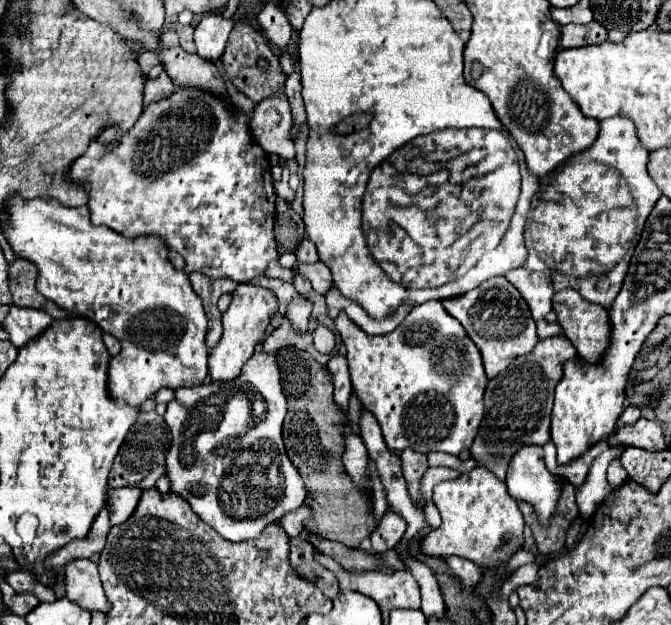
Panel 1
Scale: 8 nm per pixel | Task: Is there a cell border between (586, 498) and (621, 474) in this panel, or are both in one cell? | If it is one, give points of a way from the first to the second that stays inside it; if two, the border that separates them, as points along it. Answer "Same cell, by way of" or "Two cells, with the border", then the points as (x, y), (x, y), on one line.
Two cells, with the border (614, 490), (612, 486), (610, 486), (609, 482), (606, 481), (606, 473), (609, 465), (611, 464), (611, 462), (613, 462), (613, 460), (621, 459)

